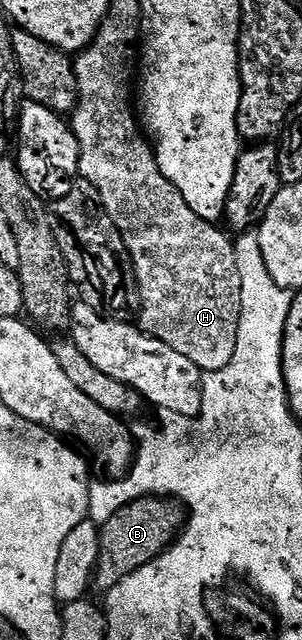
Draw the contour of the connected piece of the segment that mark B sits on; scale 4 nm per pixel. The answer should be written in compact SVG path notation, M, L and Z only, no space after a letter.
M139 498L113 512L113 516L109 516L109 520L99 526L99 555L93 575L94 589L100 592L111 590L121 584L125 576L145 568L145 564L155 558L160 558L184 525L184 507L170 498Z

